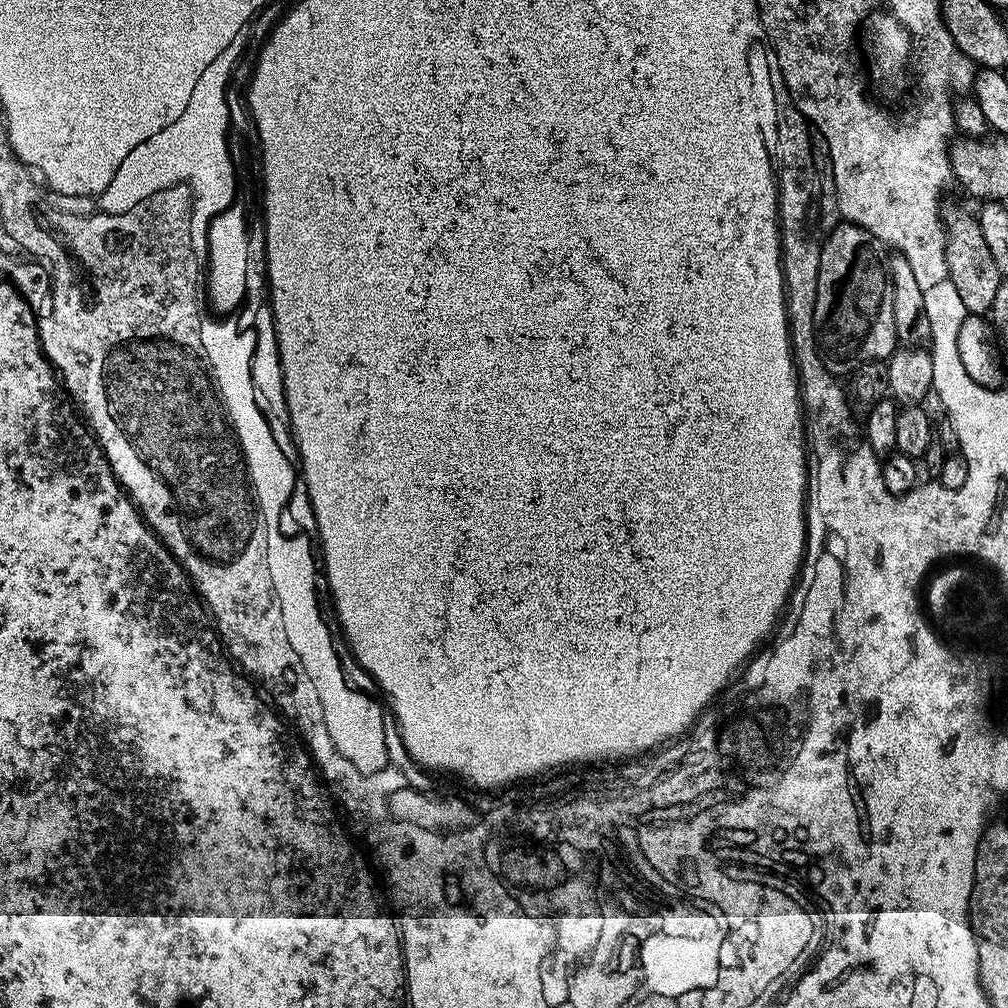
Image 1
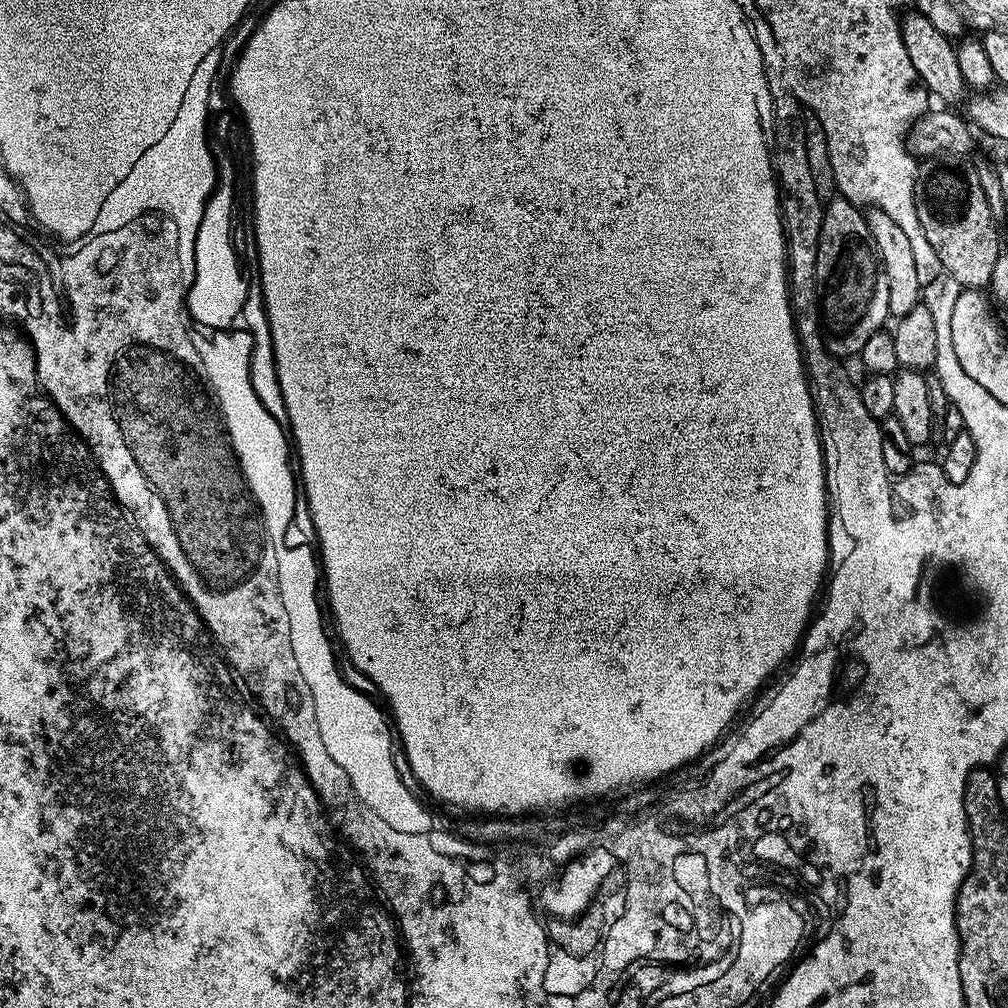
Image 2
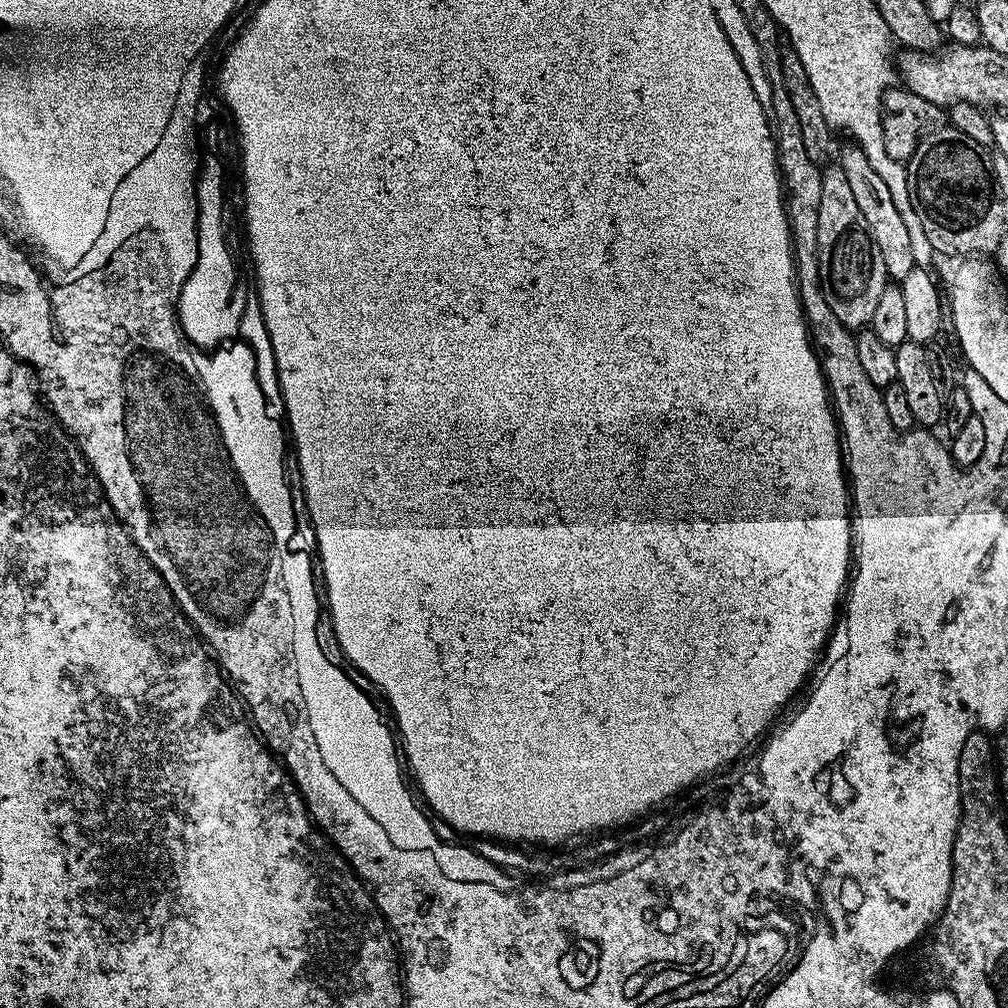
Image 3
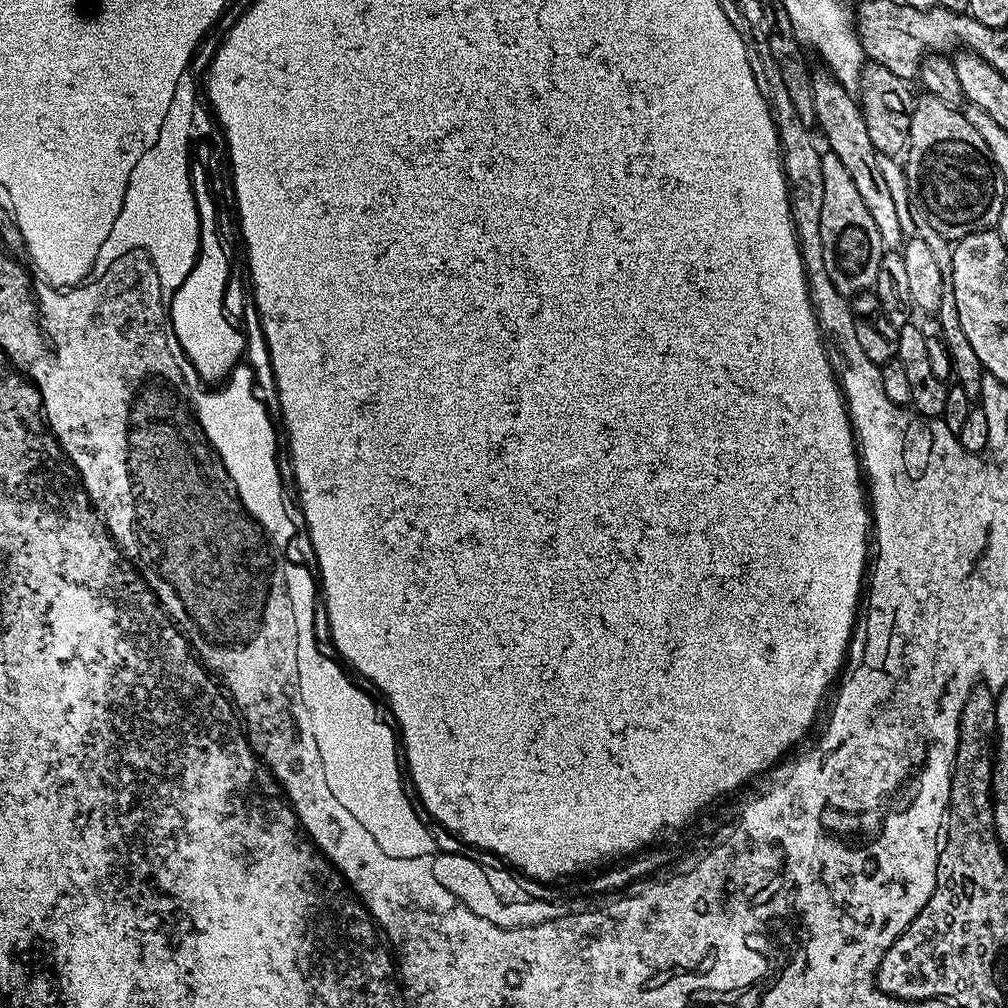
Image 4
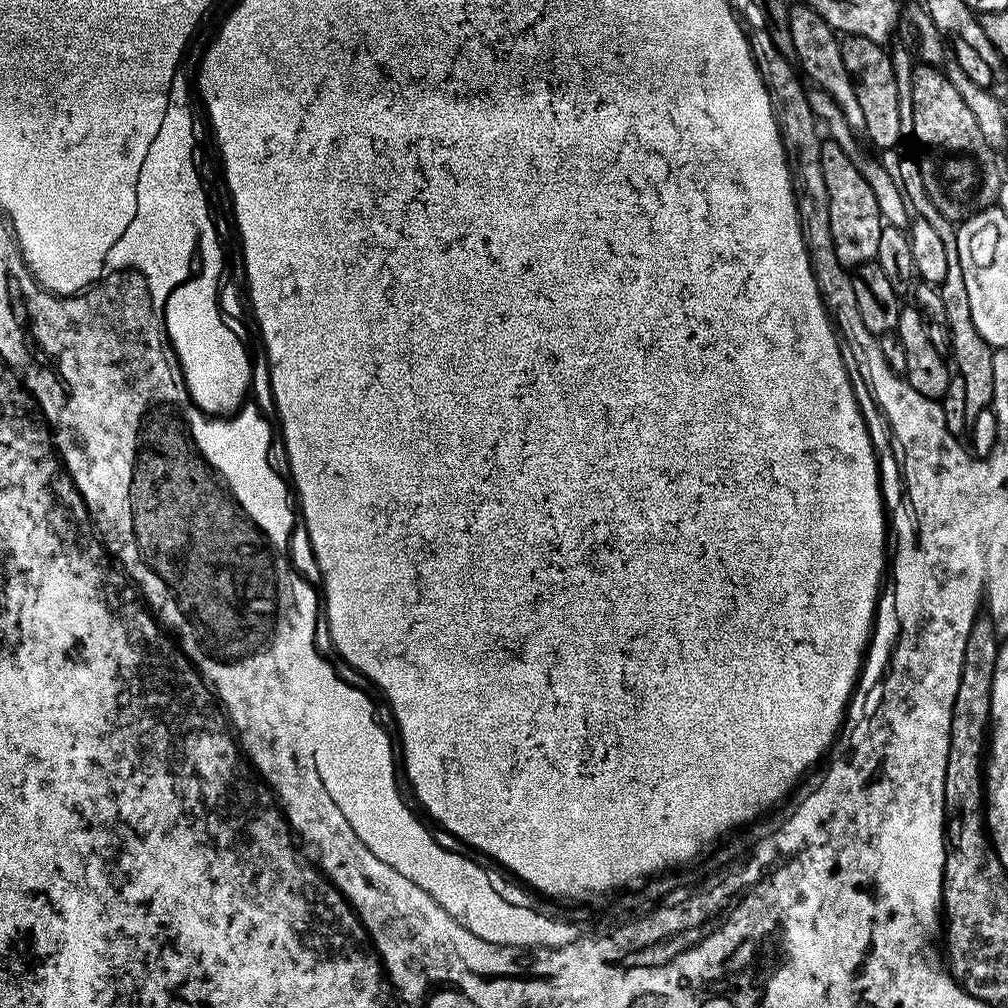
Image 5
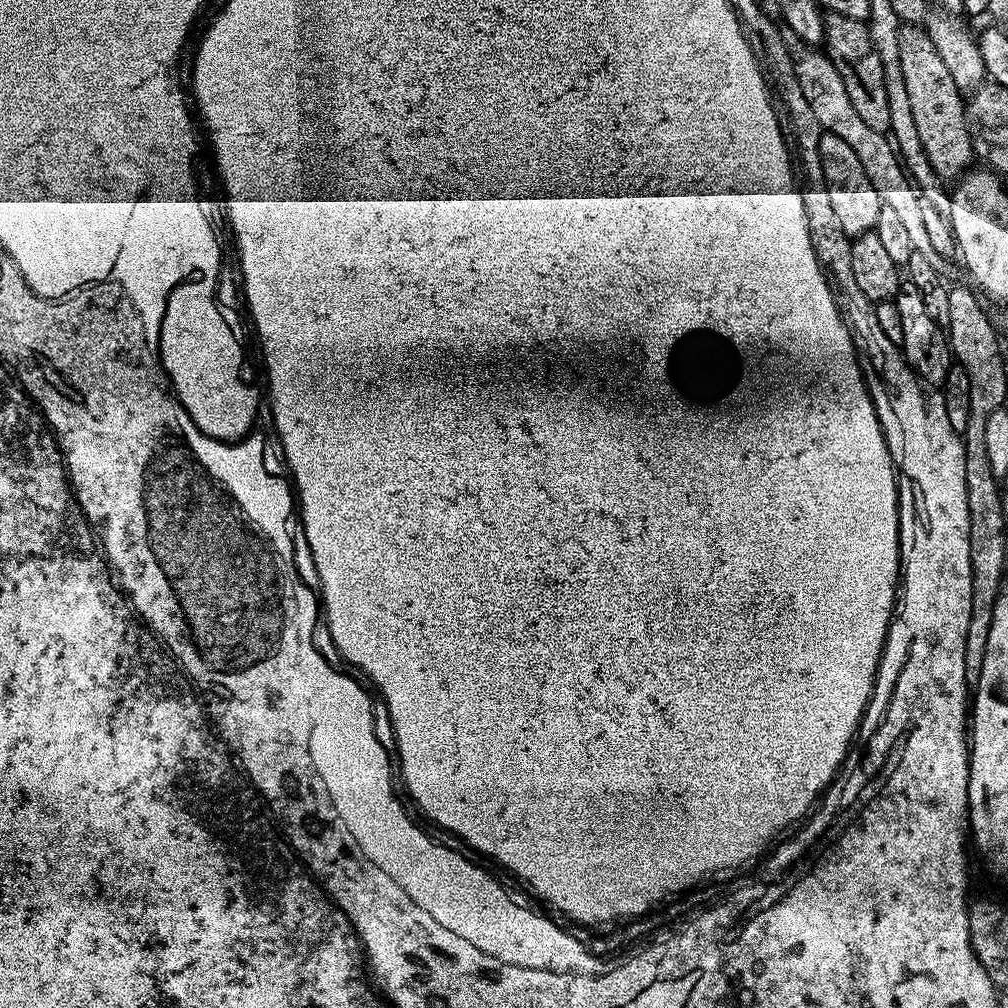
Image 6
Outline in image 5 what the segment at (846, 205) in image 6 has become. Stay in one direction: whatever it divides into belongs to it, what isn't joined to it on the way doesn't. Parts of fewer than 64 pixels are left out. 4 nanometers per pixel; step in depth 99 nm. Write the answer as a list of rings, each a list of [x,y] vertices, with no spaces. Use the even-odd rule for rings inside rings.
[[[828,138],[821,143],[820,149],[826,194],[830,194],[830,234],[833,235],[834,253],[838,256],[838,262],[852,270],[857,264],[875,261],[878,254],[878,238],[882,227],[878,199],[856,163],[842,147]]]

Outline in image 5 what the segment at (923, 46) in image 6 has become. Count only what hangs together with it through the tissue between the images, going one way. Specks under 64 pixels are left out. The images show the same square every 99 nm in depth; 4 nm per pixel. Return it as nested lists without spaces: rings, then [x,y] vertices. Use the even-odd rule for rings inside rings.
[[[920,66],[913,74],[913,137],[918,145],[918,159],[925,183],[926,194],[932,199],[934,206],[953,222],[963,222],[984,208],[996,204],[996,195],[1000,189],[1002,173],[996,161],[997,153],[986,142],[982,130],[978,130],[978,122],[966,102],[962,102],[962,94],[954,90],[954,82],[939,67]]]

